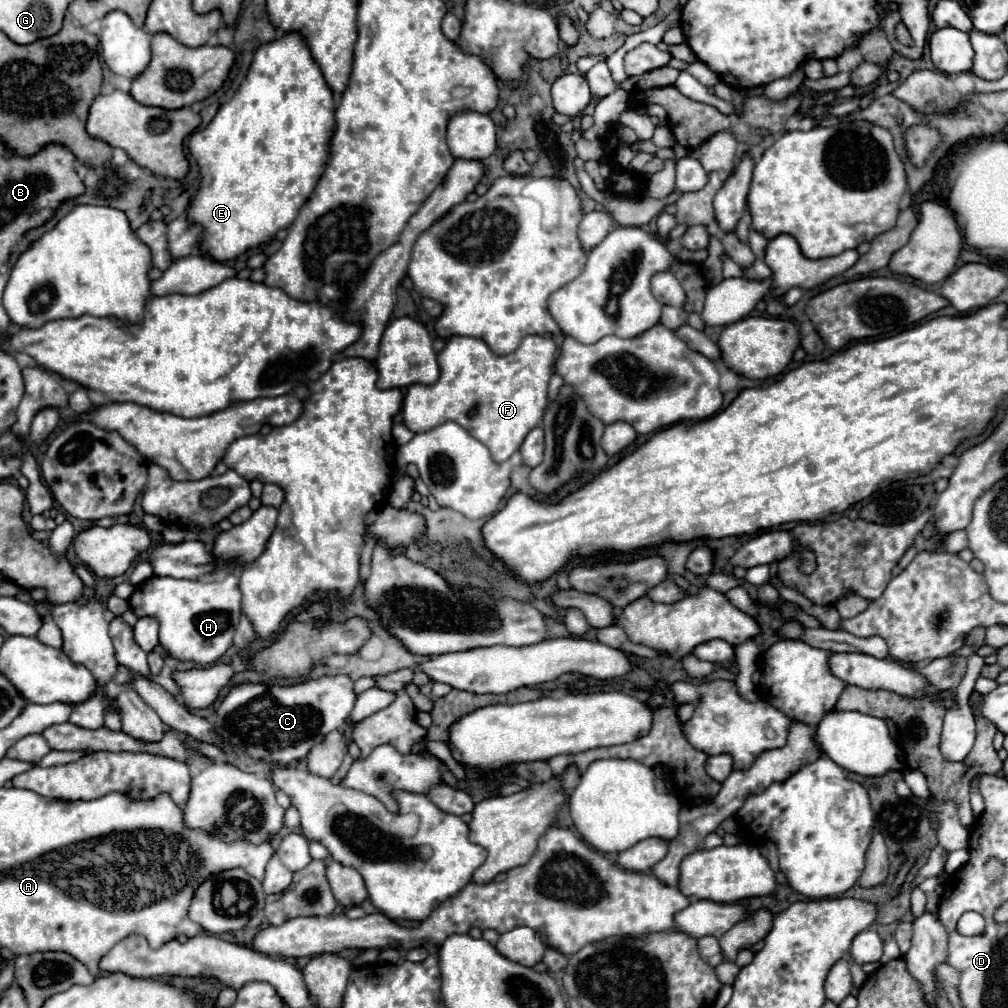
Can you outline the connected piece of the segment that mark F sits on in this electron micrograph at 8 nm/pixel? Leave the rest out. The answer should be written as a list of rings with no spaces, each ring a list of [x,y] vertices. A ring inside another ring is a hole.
[[[528,335],[518,350],[508,356],[496,356],[482,340],[468,336],[452,336],[446,348],[438,354],[438,364],[442,364],[442,374],[436,384],[414,384],[406,390],[404,396],[404,424],[412,432],[426,432],[436,424],[444,424],[448,420],[456,420],[462,428],[468,428],[472,436],[476,436],[490,452],[496,462],[508,460],[518,448],[520,440],[536,428],[542,420],[542,414],[548,406],[548,380],[552,376],[554,360],[556,360],[556,342],[550,336]]]

